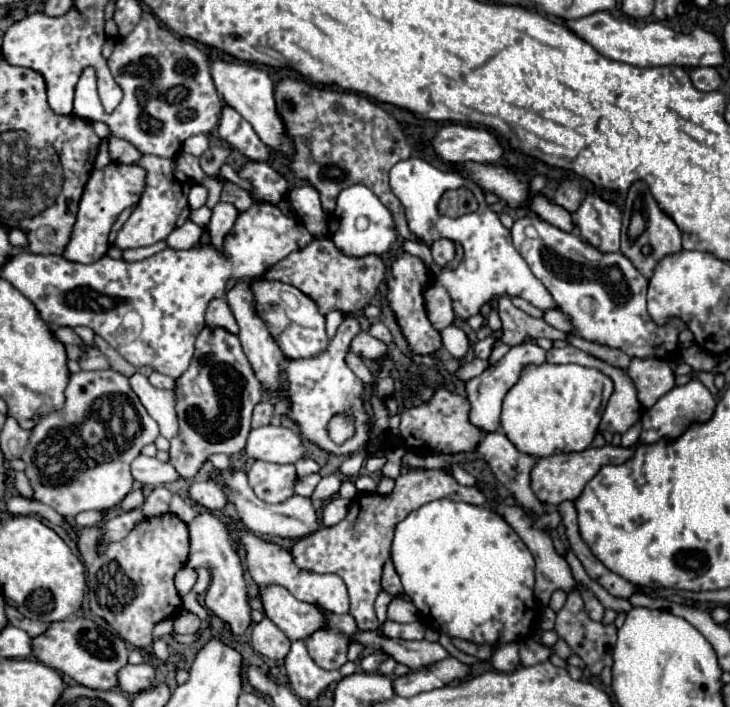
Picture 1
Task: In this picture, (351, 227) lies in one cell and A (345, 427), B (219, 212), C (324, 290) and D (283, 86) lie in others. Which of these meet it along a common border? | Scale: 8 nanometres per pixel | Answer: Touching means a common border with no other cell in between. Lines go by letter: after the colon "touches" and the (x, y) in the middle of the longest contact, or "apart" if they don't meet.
A: apart
B: apart
C: touches (351, 255)
D: touches (375, 195)

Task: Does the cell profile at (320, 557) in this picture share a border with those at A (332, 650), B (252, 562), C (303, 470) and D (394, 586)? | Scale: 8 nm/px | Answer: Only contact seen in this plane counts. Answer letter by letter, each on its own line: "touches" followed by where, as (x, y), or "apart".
A: touches (354, 620)
B: touches (323, 573)
C: apart
D: touches (382, 574)

